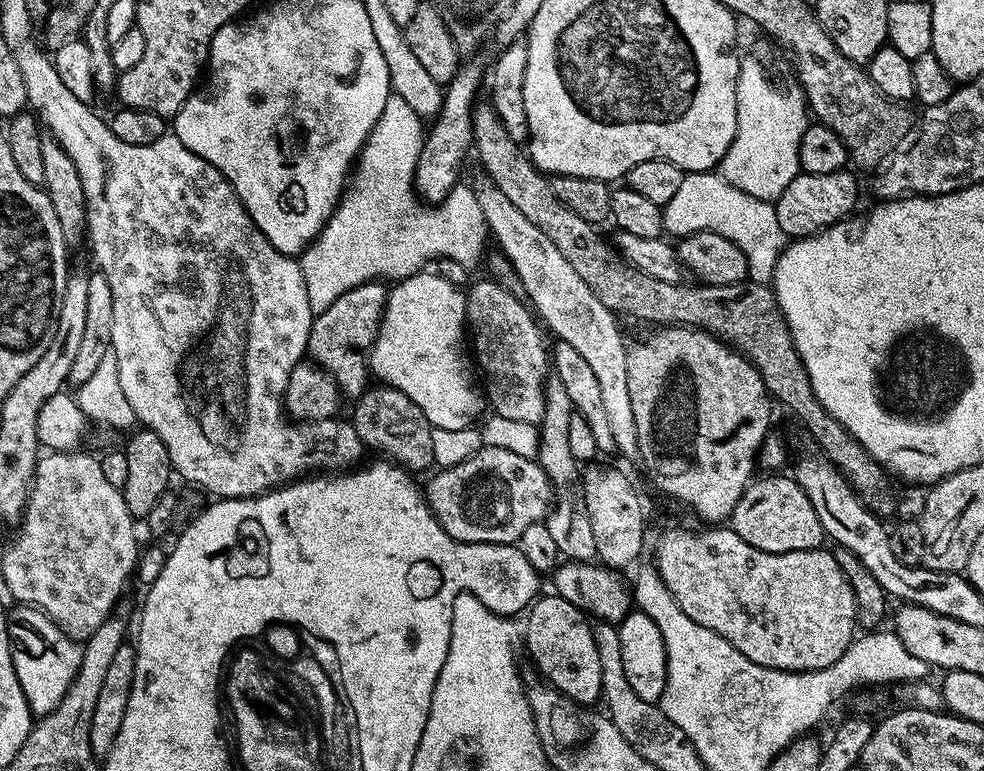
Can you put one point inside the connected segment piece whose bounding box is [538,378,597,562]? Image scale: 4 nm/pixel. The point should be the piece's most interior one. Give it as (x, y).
(568, 520)

